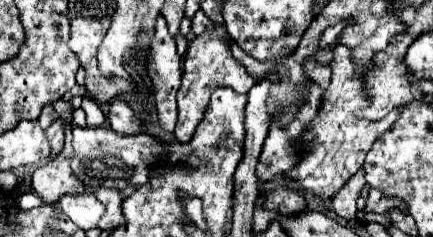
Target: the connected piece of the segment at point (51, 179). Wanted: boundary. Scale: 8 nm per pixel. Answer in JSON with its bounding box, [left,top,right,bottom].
[31,123,85,203]

